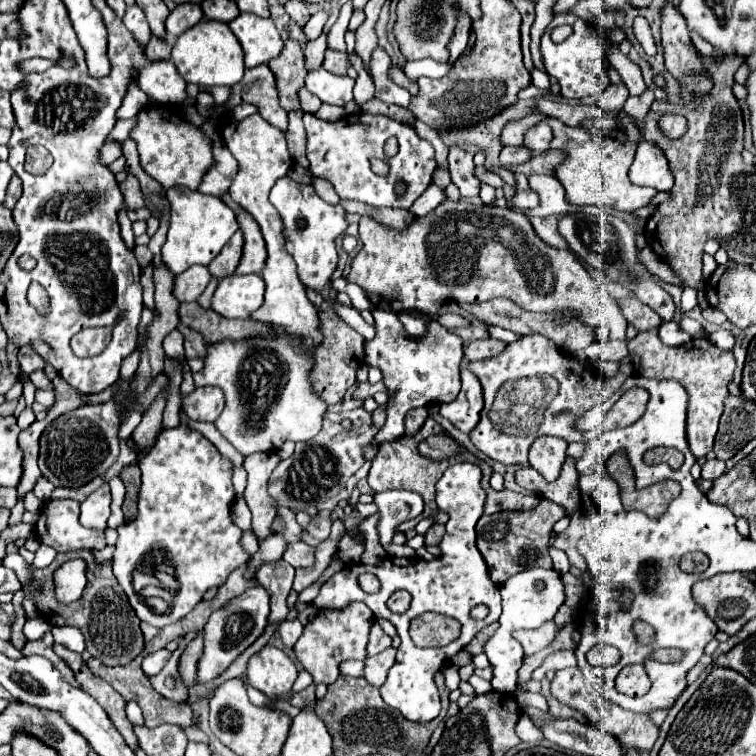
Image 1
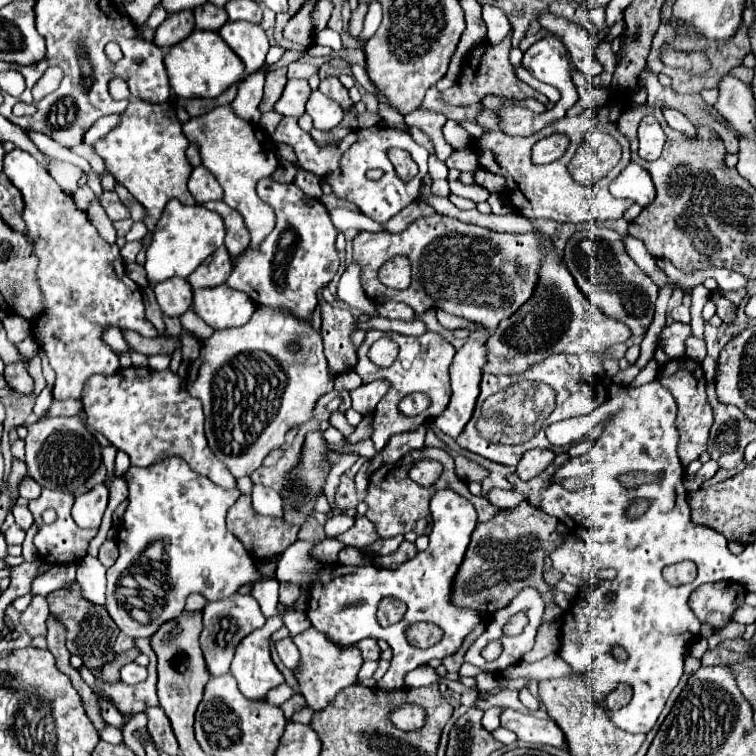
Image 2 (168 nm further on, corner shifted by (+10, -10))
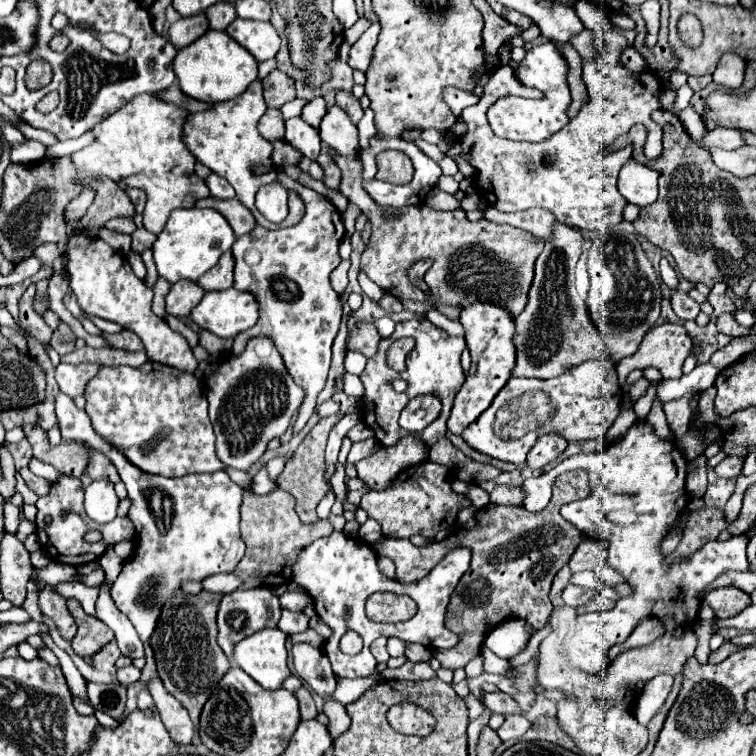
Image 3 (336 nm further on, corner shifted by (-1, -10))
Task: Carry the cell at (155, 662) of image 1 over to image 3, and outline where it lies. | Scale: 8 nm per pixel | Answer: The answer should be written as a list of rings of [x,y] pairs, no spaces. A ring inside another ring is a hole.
[[[130,665],[130,667],[124,667],[124,669],[118,669],[116,677],[118,677],[120,685],[124,685],[124,687],[130,687],[132,683],[136,683],[136,681],[140,679],[140,669],[136,669],[134,665]]]

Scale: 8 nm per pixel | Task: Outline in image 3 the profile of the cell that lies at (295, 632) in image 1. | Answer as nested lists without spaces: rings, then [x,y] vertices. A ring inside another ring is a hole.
[[[298,643],[292,647],[294,667],[298,675],[320,695],[330,697],[336,689],[336,675],[330,671],[330,661],[322,649],[316,649],[306,643]]]

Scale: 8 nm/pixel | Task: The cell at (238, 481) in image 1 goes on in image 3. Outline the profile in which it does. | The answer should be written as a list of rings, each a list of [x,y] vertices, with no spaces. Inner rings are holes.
[[[152,361],[142,367],[100,367],[88,381],[84,399],[84,411],[94,431],[110,441],[138,469],[162,477],[224,469],[224,463],[214,453],[214,431],[208,419],[204,383],[192,373]]]

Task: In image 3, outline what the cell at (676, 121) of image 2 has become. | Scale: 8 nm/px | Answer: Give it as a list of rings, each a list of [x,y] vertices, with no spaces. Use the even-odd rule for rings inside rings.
[[[714,129],[714,131],[708,131],[706,133],[706,143],[710,145],[716,145],[716,147],[722,147],[722,149],[738,149],[744,145],[744,139],[742,139],[742,133],[738,129]]]

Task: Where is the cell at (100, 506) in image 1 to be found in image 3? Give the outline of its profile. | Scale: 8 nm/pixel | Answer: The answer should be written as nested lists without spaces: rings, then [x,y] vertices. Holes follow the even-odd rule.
[[[96,479],[84,487],[84,509],[96,523],[108,523],[116,519],[118,497],[114,493],[114,483],[108,479]]]

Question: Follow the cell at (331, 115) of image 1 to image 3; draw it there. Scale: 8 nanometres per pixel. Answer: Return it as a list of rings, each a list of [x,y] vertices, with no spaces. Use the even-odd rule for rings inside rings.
[[[316,97],[312,103],[306,103],[306,105],[304,105],[300,117],[302,117],[308,125],[312,125],[312,127],[318,129],[324,113],[326,113],[326,101],[324,101],[322,97]]]

